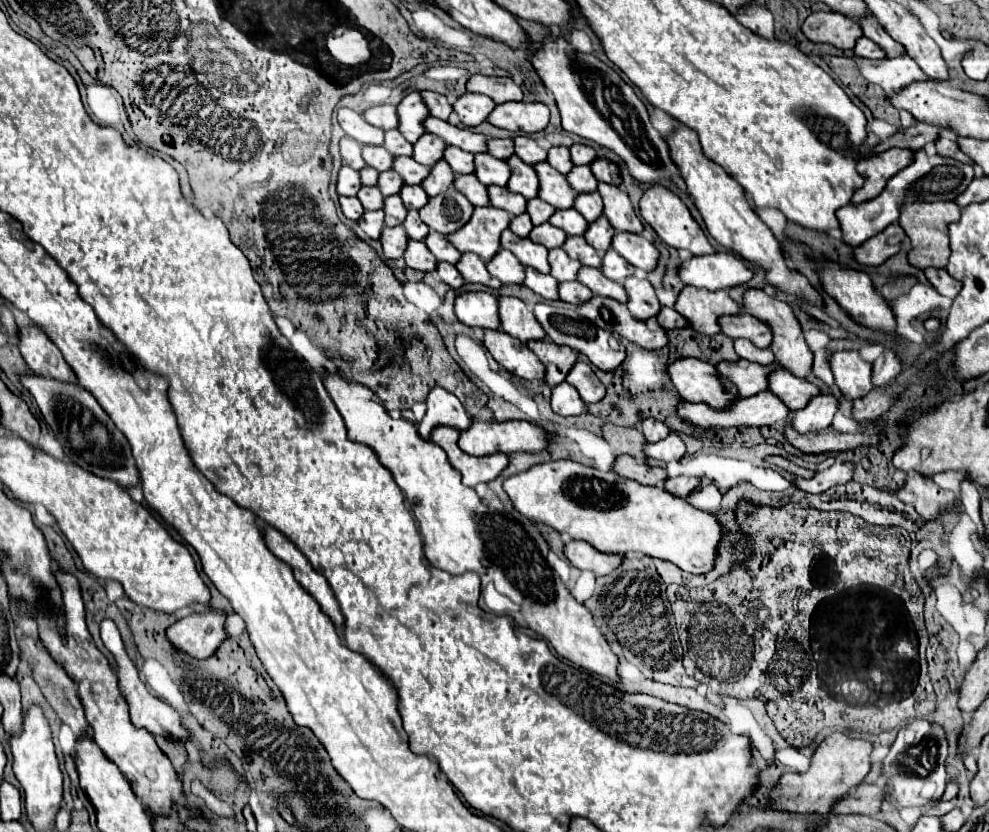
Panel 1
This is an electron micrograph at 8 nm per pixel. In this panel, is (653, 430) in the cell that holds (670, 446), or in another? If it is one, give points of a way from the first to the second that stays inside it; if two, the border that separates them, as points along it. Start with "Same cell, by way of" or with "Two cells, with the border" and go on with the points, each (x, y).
Two cells, with the border (646, 443), (657, 443), (657, 441), (662, 441), (663, 439), (665, 439), (665, 437), (669, 436), (669, 433), (671, 431)

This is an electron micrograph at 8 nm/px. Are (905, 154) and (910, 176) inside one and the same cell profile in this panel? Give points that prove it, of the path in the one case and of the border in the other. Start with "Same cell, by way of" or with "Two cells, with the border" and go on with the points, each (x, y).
Two cells, with the border (851, 203), (860, 204), (860, 202), (870, 201), (878, 197), (887, 186), (891, 177), (894, 177), (899, 171), (913, 163), (914, 152)

